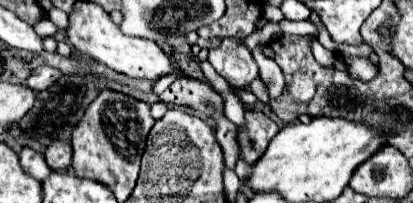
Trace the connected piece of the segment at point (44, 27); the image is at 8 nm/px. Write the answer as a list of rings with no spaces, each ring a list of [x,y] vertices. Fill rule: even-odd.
[[[44,19],[44,21],[38,21],[36,25],[32,25],[32,29],[36,29],[36,33],[38,33],[40,37],[48,37],[48,35],[54,35],[58,27],[56,27],[50,19]]]

